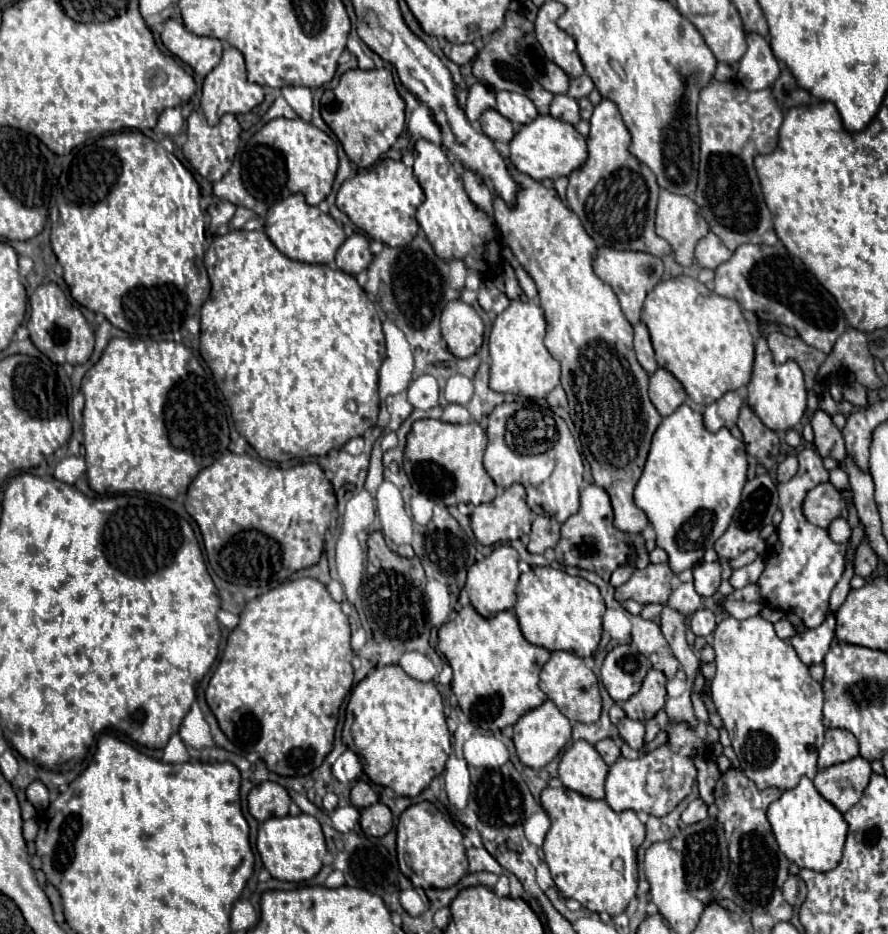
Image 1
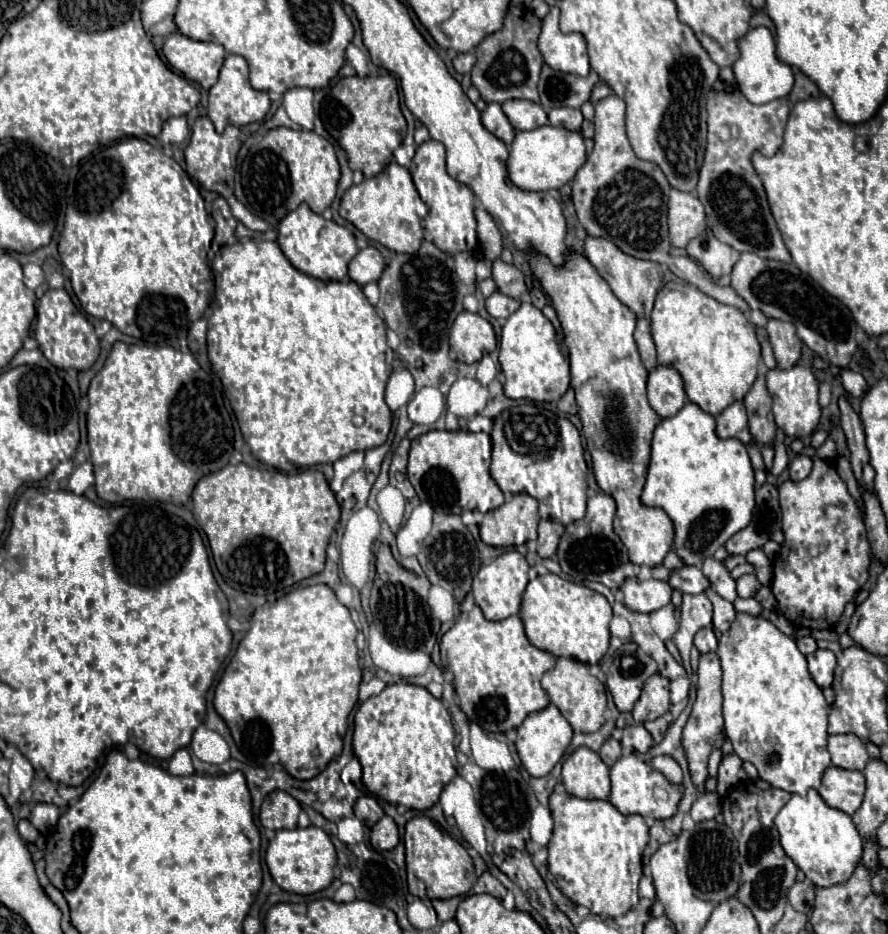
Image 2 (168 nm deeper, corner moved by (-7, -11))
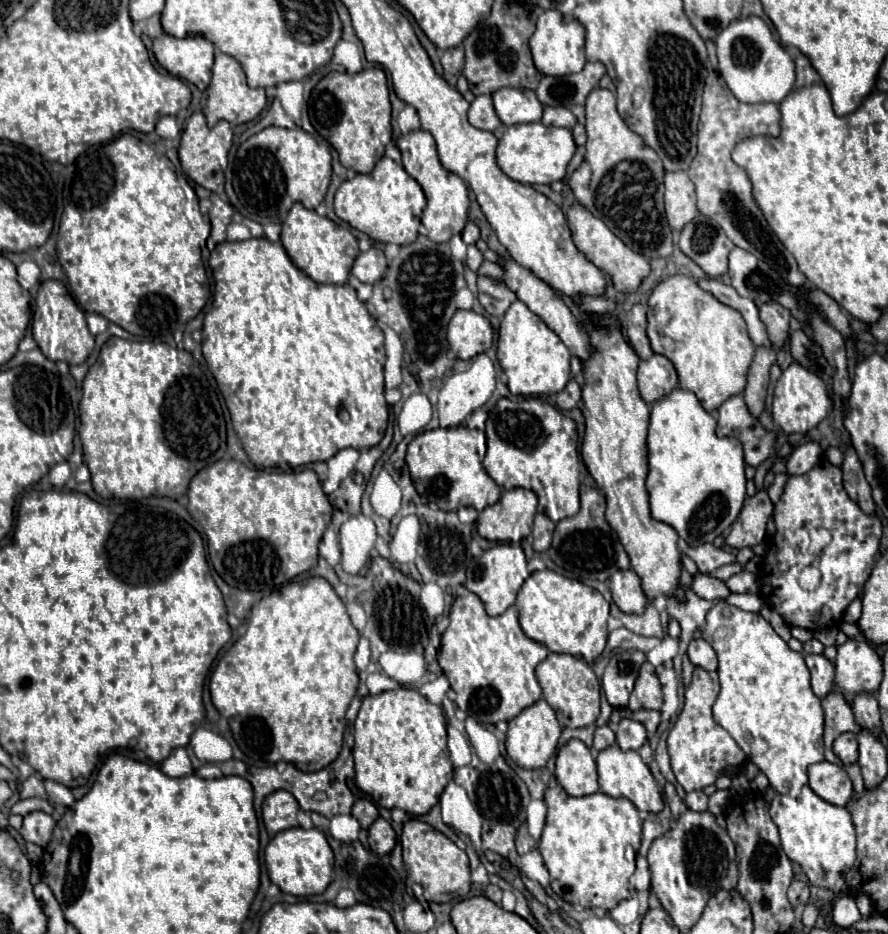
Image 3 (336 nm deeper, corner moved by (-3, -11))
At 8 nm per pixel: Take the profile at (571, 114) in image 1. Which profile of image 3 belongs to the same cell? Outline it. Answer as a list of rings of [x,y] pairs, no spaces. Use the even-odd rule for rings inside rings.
[[[546,106],[542,122],[548,126],[562,126],[562,128],[572,128],[576,124],[576,116],[564,108],[564,106]]]

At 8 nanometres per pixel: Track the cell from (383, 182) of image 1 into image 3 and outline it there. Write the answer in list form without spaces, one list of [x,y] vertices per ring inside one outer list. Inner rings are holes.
[[[382,156],[370,174],[356,174],[354,180],[342,182],[334,196],[334,212],[338,218],[376,242],[394,242],[400,246],[416,240],[424,206],[426,198],[420,184],[404,170],[402,164],[396,164],[388,156]]]

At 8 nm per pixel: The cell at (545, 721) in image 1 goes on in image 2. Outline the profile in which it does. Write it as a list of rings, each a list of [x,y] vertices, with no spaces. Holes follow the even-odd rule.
[[[554,704],[546,706],[540,712],[530,714],[520,724],[520,728],[516,732],[518,732],[516,750],[518,750],[520,762],[528,770],[528,774],[534,776],[534,778],[548,776],[552,772],[552,768],[562,760],[562,756],[566,754],[566,750],[568,750],[568,746],[572,742],[572,728],[570,728],[570,724],[564,720],[564,716],[560,714],[560,710]]]

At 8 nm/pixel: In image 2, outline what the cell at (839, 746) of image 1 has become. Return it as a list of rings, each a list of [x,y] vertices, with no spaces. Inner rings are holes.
[[[838,734],[828,738],[832,764],[846,770],[864,770],[868,764],[866,744],[854,734]]]

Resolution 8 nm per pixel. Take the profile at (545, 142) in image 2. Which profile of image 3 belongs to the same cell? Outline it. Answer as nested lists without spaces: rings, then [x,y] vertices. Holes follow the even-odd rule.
[[[542,122],[508,126],[506,134],[498,140],[496,162],[516,182],[522,184],[550,184],[566,178],[566,166],[576,152],[572,132],[568,128],[544,126]]]

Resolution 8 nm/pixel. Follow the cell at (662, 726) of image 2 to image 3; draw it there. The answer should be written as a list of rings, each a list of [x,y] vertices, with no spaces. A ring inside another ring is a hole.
[[[636,710],[632,712],[632,720],[638,720],[646,726],[648,734],[652,736],[660,724],[660,712],[658,710]]]

